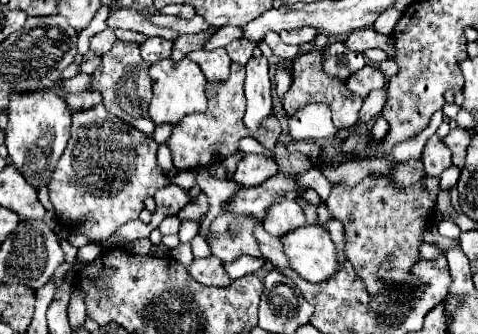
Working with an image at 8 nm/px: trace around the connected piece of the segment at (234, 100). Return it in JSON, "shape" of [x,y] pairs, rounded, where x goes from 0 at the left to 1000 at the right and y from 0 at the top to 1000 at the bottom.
{"shape":[[[483,189],[483,213],[471,243],[433,249],[433,260],[429,260],[429,278],[437,278],[433,332],[391,344],[374,374],[362,380],[362,398],[349,416],[349,440],[358,452],[366,506],[391,512],[391,506],[408,506],[408,500],[441,500],[446,488],[467,482],[471,470],[496,458],[496,434],[508,410],[529,410],[559,446],[571,446],[579,434],[584,404],[588,404],[588,374],[571,338],[546,362],[542,392],[533,392],[533,398],[525,398],[508,374],[508,338],[513,338],[508,243],[513,243],[513,201]]]}

